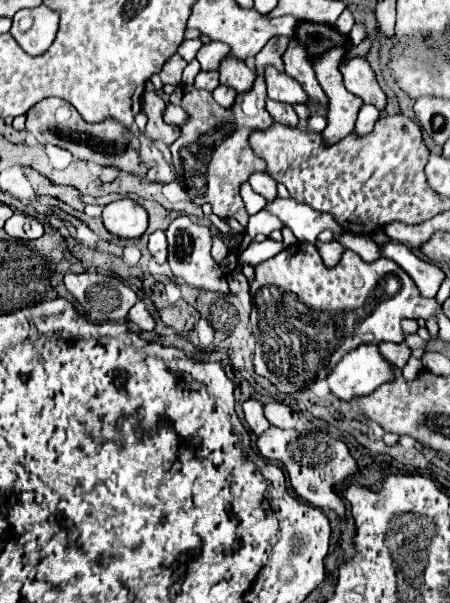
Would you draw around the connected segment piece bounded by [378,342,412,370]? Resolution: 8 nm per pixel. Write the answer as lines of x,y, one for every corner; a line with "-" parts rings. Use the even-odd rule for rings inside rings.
386,342
386,344
380,344
378,348
400,370
406,366
406,362
408,362
408,358
412,354
412,350
406,344
390,344
390,342

